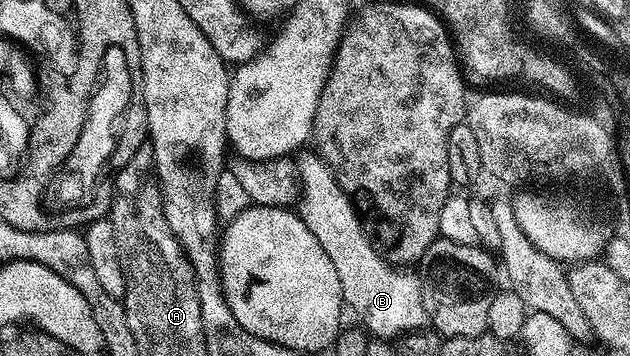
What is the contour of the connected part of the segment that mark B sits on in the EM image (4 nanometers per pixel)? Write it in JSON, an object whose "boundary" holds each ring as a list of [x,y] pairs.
{"boundary":[[[314,152],[298,155],[299,184],[301,193],[297,213],[303,223],[317,236],[317,244],[325,248],[333,268],[337,268],[337,280],[341,280],[344,303],[360,318],[362,329],[379,340],[395,340],[411,330],[422,330],[428,325],[423,293],[414,273],[388,266],[371,247],[367,233],[363,231],[360,215],[354,202],[337,184],[331,170]]]}

